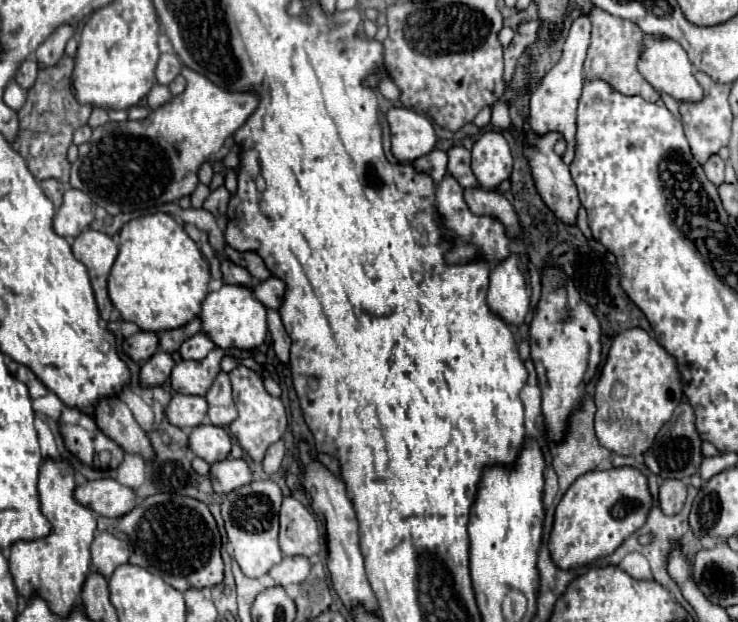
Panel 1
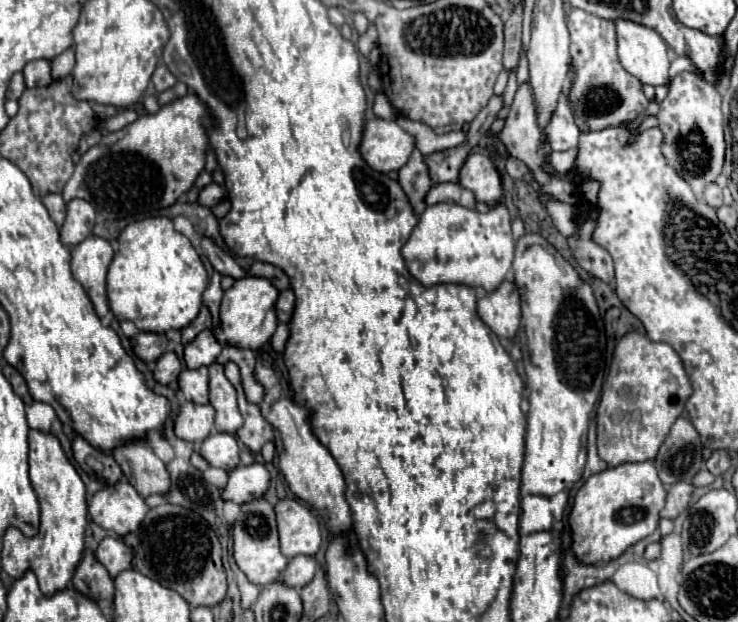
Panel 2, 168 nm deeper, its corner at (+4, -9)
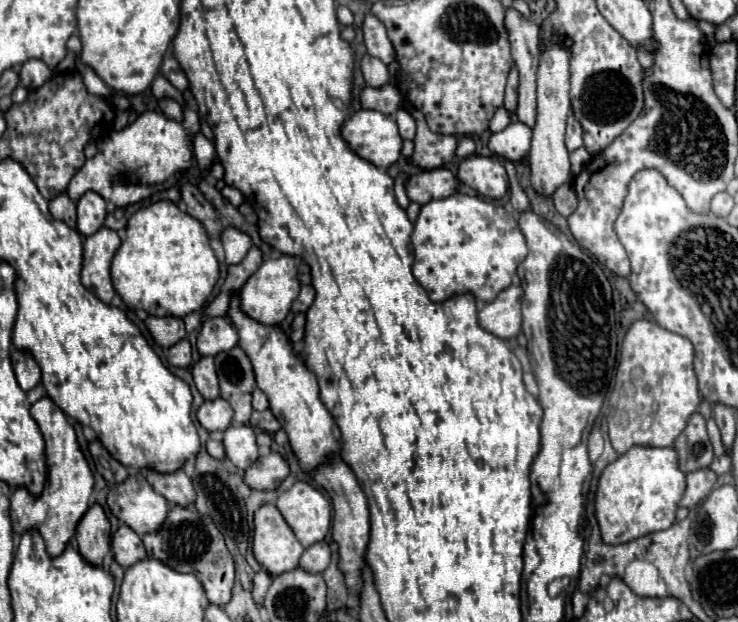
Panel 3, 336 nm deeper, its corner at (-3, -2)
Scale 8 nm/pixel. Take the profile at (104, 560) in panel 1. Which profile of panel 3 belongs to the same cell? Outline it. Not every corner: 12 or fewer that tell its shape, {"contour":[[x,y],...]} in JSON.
{"contour":[[128,525],[114,533],[112,553],[124,569],[146,557]]}

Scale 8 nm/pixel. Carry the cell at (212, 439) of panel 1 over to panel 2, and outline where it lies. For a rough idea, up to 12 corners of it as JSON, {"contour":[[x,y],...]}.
{"contour":[[215,432],[199,454],[215,468],[233,470],[239,446],[233,434]]}

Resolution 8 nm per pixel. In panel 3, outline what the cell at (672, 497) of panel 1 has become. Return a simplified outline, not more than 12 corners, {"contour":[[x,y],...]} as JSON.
{"contour":[[712,469],[686,475],[680,507],[694,507],[716,485]]}

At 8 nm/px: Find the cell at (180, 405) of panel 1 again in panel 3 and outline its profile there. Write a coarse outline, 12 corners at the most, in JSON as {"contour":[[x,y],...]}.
{"contour":[[222,397],[204,401],[196,413],[210,433],[232,423],[230,403]]}

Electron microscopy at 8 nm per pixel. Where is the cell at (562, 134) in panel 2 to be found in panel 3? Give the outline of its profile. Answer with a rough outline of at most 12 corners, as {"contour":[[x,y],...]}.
{"contour":[[568,117],[566,147],[570,153],[582,147],[582,127]]}

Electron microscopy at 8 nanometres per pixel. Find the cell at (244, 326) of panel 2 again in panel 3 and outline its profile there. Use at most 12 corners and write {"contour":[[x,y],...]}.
{"contour":[[296,257],[266,259],[240,289],[242,311],[278,325],[300,293]]}

